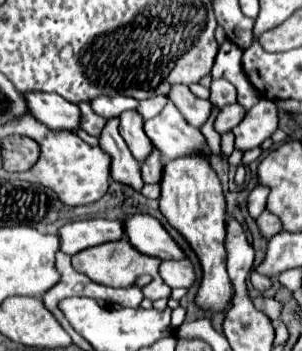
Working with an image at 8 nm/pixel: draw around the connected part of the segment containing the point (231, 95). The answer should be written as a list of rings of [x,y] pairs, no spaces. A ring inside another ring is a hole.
[[[213,79],[209,101],[215,103],[217,107],[235,103],[235,101],[237,101],[237,89],[235,89],[227,79]]]

